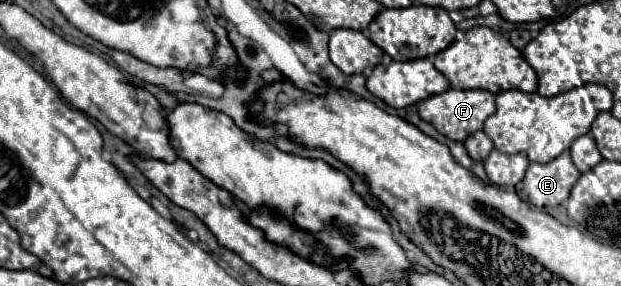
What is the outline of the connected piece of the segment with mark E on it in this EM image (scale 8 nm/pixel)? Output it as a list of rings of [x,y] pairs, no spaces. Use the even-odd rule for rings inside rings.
[[[563,152],[547,164],[529,164],[523,178],[522,198],[537,208],[559,206],[567,200],[581,172],[575,168],[569,152]]]

